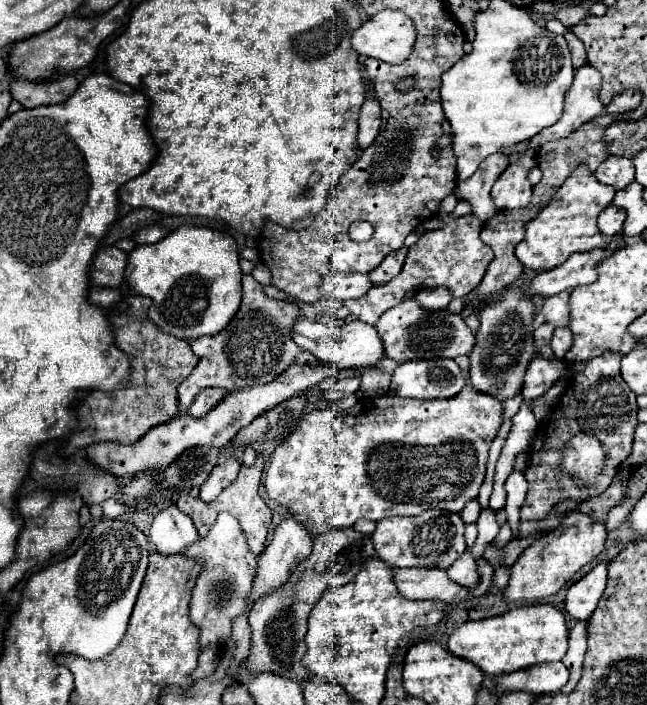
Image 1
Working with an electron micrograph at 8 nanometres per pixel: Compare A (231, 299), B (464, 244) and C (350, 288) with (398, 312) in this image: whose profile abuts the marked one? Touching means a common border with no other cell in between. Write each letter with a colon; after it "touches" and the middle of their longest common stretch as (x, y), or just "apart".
A: apart
B: touches (385, 311)
C: apart

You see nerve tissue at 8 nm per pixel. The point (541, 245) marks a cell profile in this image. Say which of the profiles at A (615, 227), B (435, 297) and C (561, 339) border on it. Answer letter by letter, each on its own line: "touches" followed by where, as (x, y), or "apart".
A: touches (597, 224)
B: apart
C: apart

